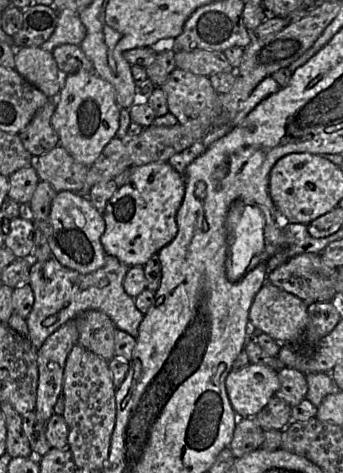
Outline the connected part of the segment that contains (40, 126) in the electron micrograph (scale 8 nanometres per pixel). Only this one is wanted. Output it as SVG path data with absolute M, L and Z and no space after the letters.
M60 92L35 114L30 123L20 131L19 138L27 151L41 156L59 145L59 136L52 126L52 116L59 103Z

